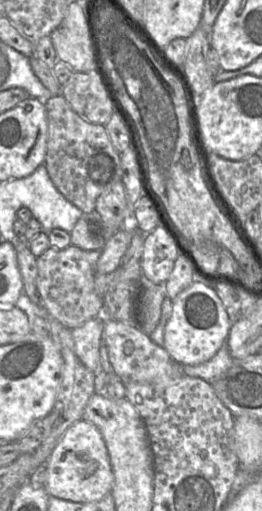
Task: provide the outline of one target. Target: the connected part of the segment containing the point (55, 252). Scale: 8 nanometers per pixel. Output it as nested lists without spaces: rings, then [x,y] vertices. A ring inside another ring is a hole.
[[[71,244],[64,249],[50,247],[37,258],[37,289],[41,303],[53,318],[68,329],[78,328],[103,312],[103,298],[98,296],[94,290],[95,273],[87,260],[87,252],[89,251]]]

